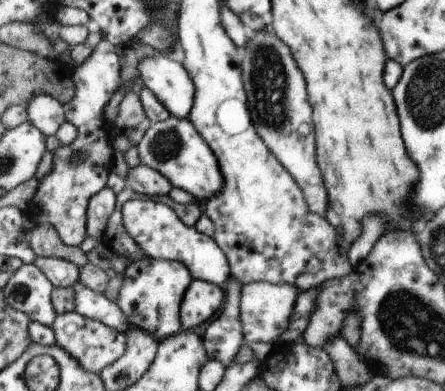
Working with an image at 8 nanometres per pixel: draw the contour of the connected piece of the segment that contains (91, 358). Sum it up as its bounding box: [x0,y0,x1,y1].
[51,310,127,374]

